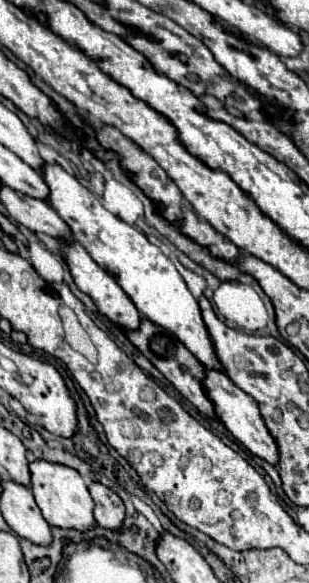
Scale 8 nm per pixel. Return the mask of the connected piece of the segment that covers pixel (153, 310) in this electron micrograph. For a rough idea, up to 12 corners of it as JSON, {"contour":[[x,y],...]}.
{"contour":[[46,163],[50,207],[140,315],[224,373],[172,261]]}

